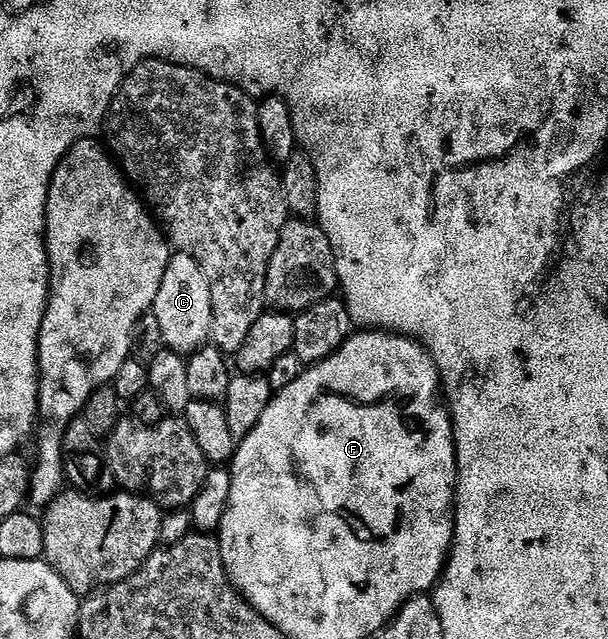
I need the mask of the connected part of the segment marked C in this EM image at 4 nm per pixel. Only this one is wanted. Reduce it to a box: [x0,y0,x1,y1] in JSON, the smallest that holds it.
[151,251,213,354]

